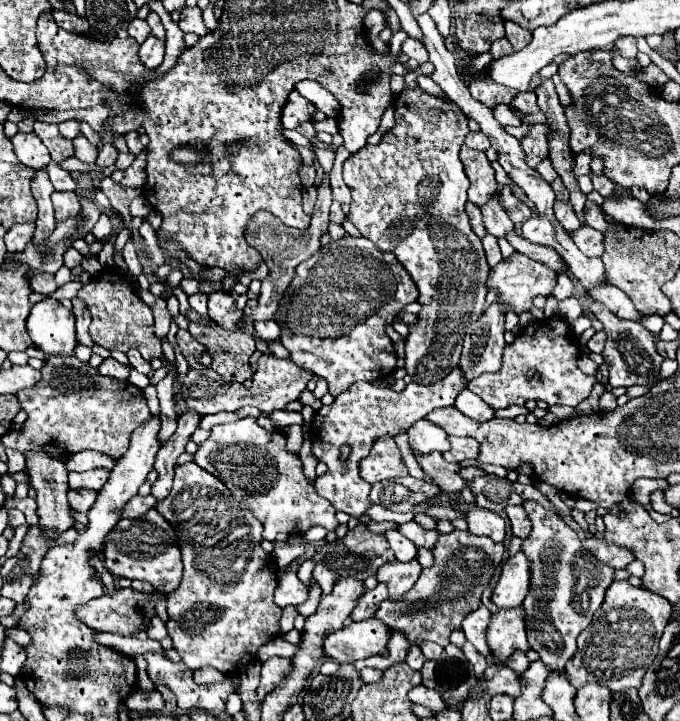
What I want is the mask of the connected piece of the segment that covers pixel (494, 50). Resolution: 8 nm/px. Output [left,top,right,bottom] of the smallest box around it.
[489,38,513,60]

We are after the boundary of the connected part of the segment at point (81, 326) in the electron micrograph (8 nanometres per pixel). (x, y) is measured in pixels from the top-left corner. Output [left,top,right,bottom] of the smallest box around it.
[71,298,95,348]

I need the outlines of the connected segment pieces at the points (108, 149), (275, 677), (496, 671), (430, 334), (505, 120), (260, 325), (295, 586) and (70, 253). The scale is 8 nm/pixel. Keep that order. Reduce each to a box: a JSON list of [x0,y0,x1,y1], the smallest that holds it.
[[97,144,117,168],[257,656,291,700],[483,664,523,698],[343,84,489,386],[493,104,521,126],[254,319,280,340],[275,566,309,608],[63,248,83,268]]

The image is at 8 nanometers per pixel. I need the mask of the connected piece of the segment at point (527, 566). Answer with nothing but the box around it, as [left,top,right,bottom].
[491,552,531,608]

